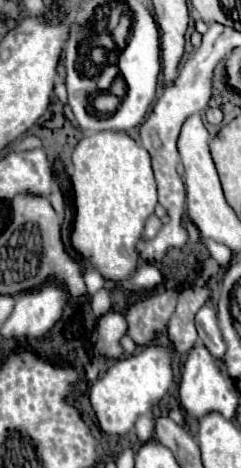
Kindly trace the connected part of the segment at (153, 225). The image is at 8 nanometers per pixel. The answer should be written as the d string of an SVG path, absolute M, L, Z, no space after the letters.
M151 215L151 217L147 219L147 223L145 223L145 233L143 233L143 237L145 237L145 239L153 239L159 229L161 229L159 217L157 217L157 215Z

